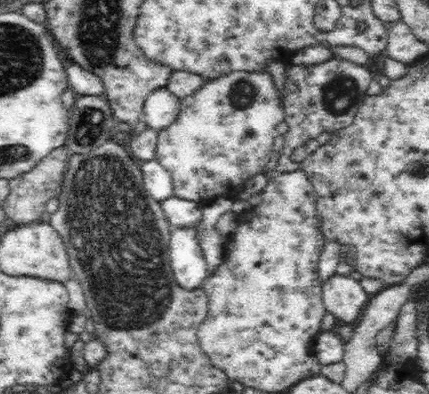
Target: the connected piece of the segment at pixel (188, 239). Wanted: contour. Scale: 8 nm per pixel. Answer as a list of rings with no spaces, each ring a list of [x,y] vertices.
[[[173,228],[168,243],[170,268],[180,287],[201,288],[203,280],[209,274],[207,260],[202,247],[196,240],[196,228]]]

